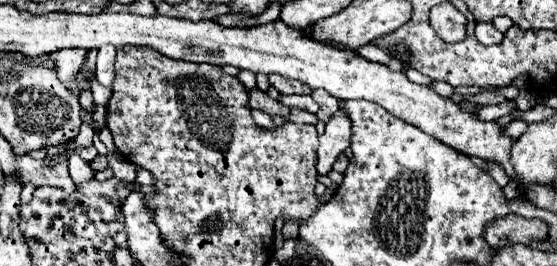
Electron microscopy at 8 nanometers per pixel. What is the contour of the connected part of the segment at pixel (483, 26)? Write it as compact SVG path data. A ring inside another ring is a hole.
M479 22L477 24L475 36L485 46L493 46L493 44L499 44L503 40L503 34L493 24L487 24L487 22Z

